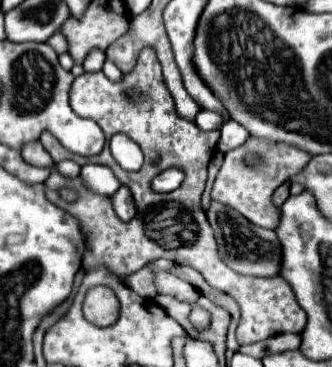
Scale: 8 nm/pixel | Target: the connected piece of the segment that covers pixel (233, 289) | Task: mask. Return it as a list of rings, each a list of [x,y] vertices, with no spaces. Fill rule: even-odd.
[[[153,47],[141,49],[137,65],[133,67],[133,71],[125,73],[119,83],[113,83],[111,79],[107,79],[103,71],[83,73],[81,77],[77,77],[71,89],[71,107],[79,117],[93,119],[107,135],[107,141],[115,133],[125,133],[135,143],[139,143],[145,153],[143,167],[131,173],[131,171],[121,169],[115,163],[115,159],[111,157],[109,145],[105,145],[105,149],[95,157],[81,157],[65,149],[61,143],[57,143],[57,139],[51,133],[45,131],[41,135],[41,143],[51,153],[55,163],[63,159],[73,159],[79,165],[85,165],[85,163],[109,165],[113,173],[117,173],[117,179],[131,189],[135,205],[137,205],[137,215],[129,222],[121,221],[113,211],[111,197],[101,197],[89,191],[83,185],[79,175],[63,177],[57,169],[51,173],[51,177],[45,181],[47,199],[53,205],[65,209],[67,213],[77,215],[77,219],[83,225],[83,233],[89,243],[89,249],[83,259],[85,271],[101,265],[109,269],[119,281],[125,281],[127,275],[143,269],[149,261],[165,257],[173,263],[195,267],[210,286],[235,297],[241,311],[239,325],[236,329],[236,338],[240,345],[263,341],[279,333],[301,333],[303,331],[307,323],[307,313],[297,303],[295,293],[287,281],[281,276],[262,277],[237,273],[235,268],[228,268],[218,256],[218,245],[213,229],[201,209],[201,193],[205,189],[207,165],[216,151],[220,130],[202,131],[195,125],[195,122],[177,115],[173,97],[163,81],[161,65],[157,61],[157,53]],[[127,89],[139,89],[143,93],[143,99],[137,103],[127,101],[127,97],[123,95]],[[170,167],[181,167],[185,171],[183,185],[171,193],[153,191],[151,179]],[[61,187],[75,189],[79,193],[79,201],[77,203],[63,201],[59,195]]]

